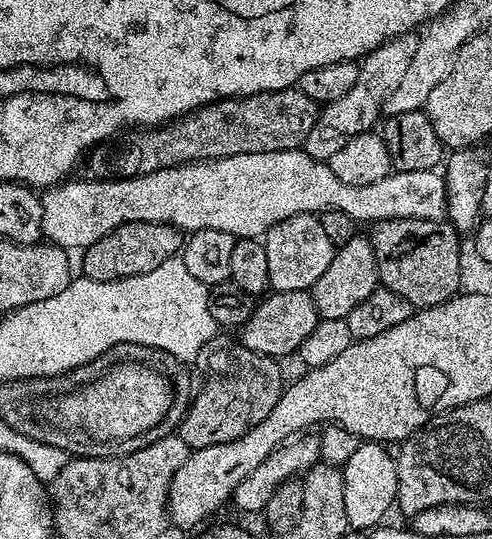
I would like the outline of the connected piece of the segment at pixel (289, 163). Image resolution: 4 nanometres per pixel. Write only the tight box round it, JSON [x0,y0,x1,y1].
[39,148,447,250]

